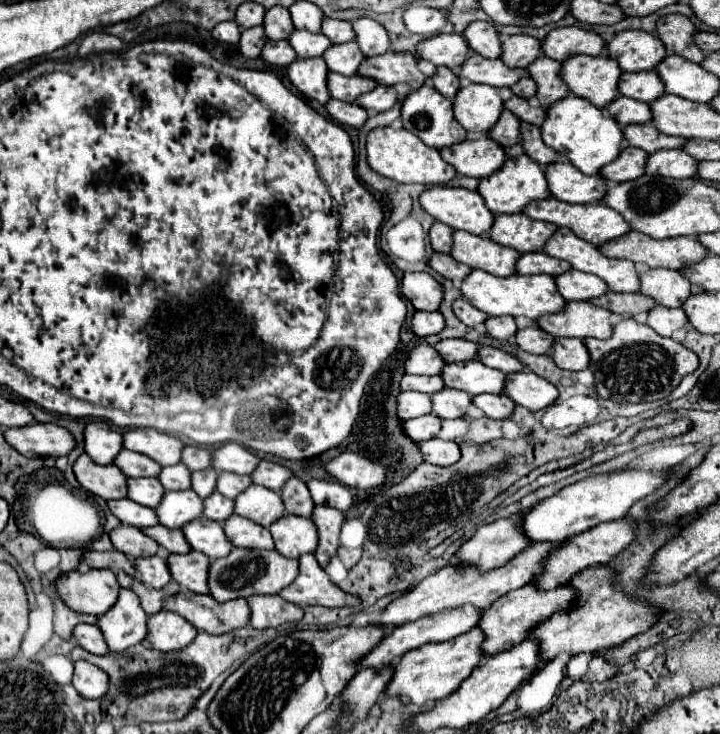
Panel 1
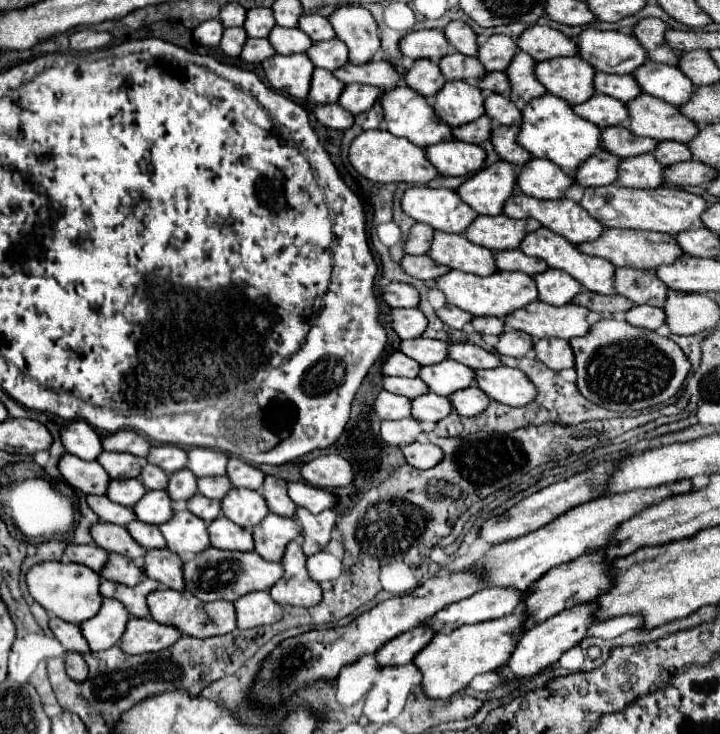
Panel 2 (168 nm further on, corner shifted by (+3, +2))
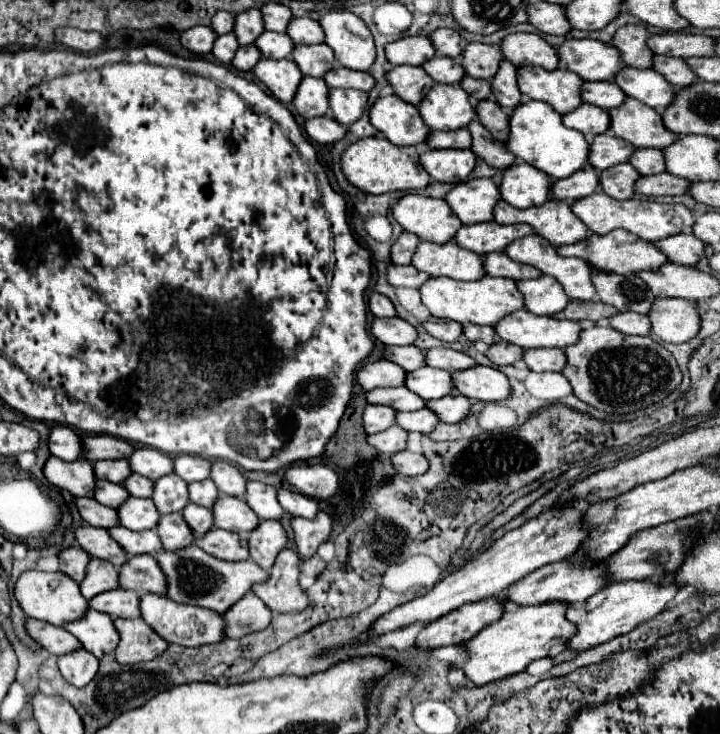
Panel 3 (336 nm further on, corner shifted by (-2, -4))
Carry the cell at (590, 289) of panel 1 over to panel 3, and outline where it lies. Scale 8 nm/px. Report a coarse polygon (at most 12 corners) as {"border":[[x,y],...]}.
{"border":[[545,275],[519,281],[523,309],[553,315],[569,303],[559,283]]}

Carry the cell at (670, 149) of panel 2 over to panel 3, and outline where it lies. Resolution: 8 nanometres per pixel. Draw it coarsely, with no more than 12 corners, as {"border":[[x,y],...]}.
{"border":[[637,149],[629,163],[639,175],[663,173],[659,149]]}

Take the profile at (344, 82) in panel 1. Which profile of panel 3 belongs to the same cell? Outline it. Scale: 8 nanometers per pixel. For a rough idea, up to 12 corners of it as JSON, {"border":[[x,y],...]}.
{"border":[[303,77],[293,107],[303,119],[327,115],[323,79]]}

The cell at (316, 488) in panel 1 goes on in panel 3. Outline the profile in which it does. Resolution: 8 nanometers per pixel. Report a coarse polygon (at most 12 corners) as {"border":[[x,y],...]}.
{"border":[[277,489],[277,501],[293,517],[313,519],[311,497]]}

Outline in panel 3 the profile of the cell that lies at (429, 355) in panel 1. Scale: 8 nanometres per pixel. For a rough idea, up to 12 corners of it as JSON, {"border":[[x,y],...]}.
{"border":[[387,359],[367,363],[357,373],[365,391],[403,385],[405,371]]}

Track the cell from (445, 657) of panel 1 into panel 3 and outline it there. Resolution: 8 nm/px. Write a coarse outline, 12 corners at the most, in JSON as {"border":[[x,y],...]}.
{"border":[[567,603],[517,605],[465,643],[477,687],[565,647]]}

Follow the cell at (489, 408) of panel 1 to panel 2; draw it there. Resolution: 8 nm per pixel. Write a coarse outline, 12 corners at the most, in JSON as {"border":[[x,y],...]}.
{"border":[[478,387],[462,389],[450,397],[454,411],[474,417],[490,405]]}

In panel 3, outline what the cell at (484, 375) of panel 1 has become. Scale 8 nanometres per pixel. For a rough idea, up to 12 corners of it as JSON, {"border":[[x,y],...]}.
{"border":[[419,367],[405,387],[421,399],[451,393],[451,373]]}

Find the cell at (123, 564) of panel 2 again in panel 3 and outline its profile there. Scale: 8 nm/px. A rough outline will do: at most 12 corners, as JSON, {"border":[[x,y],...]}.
{"border":[[89,559],[81,595],[117,589],[117,569],[103,559]]}

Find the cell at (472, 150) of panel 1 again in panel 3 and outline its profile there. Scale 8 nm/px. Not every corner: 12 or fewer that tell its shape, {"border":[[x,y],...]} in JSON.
{"border":[[427,149],[423,169],[461,183],[475,167],[469,149]]}

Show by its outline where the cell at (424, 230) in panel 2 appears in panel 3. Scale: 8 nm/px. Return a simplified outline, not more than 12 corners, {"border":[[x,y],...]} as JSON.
{"border":[[401,233],[391,245],[391,261],[408,265],[419,243],[413,233]]}

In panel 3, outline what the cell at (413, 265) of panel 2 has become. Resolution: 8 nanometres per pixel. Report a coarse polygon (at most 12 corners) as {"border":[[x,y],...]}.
{"border":[[411,265],[387,267],[393,287],[419,289],[429,277]]}

